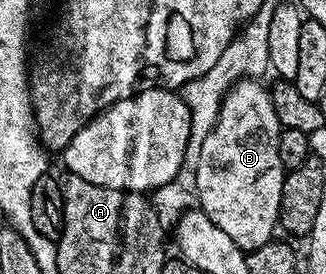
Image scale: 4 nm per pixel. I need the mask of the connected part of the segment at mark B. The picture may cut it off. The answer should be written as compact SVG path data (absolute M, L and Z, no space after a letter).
M240 79L227 92L219 109L219 117L211 133L207 133L203 149L199 149L199 165L195 173L200 210L204 211L208 219L215 221L215 225L219 225L219 229L223 229L223 233L227 233L227 237L231 237L231 241L235 241L235 245L239 245L246 253L273 239L283 181L287 174L279 161L279 137L283 128L275 117L269 91L259 84L257 79Z

